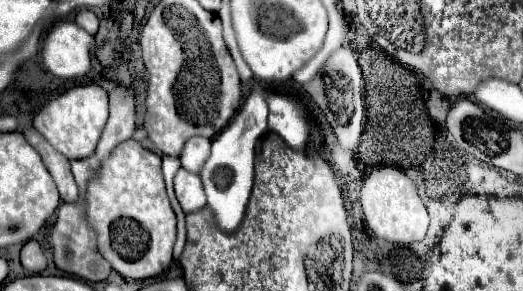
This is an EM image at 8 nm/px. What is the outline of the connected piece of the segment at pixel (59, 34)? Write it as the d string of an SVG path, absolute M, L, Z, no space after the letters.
M71 20L53 26L43 42L43 64L51 74L63 80L87 76L91 70L91 52L95 38Z

